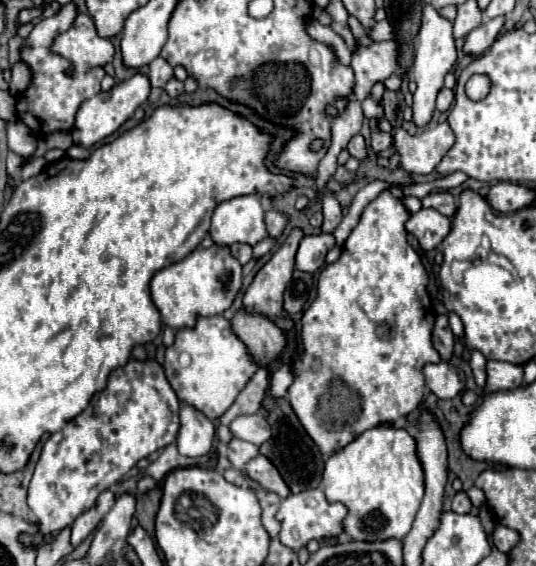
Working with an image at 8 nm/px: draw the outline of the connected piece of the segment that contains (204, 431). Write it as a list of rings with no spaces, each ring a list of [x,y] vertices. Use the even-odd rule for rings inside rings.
[[[180,405],[178,451],[186,457],[202,457],[214,445],[214,423],[200,411]]]

